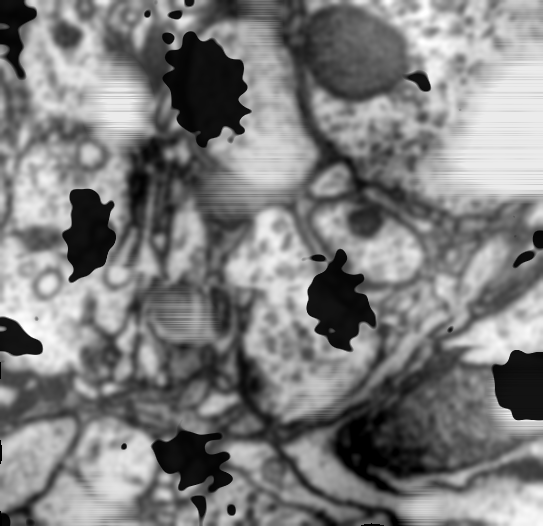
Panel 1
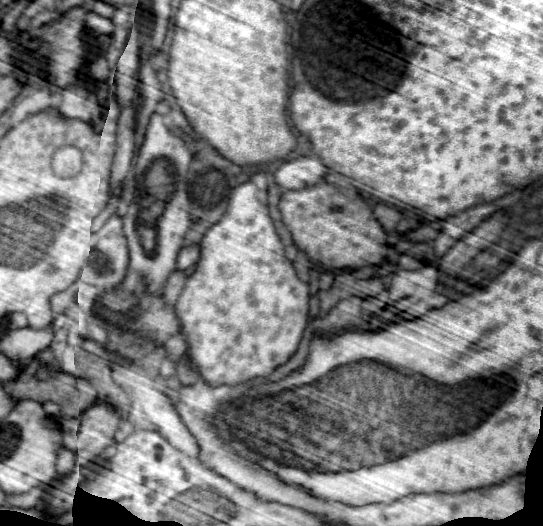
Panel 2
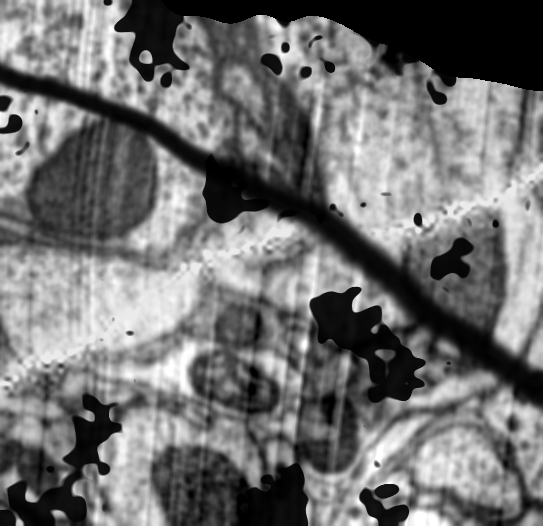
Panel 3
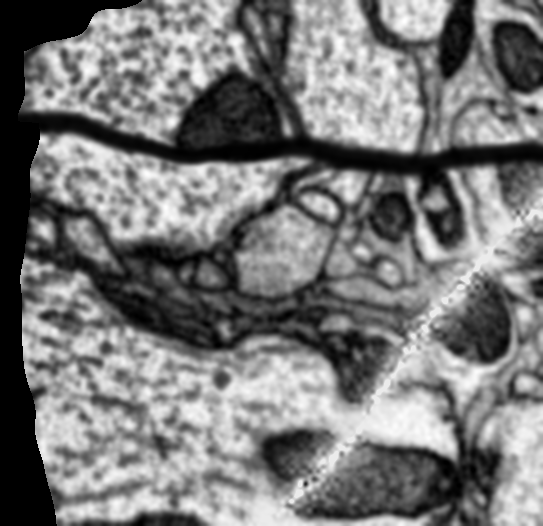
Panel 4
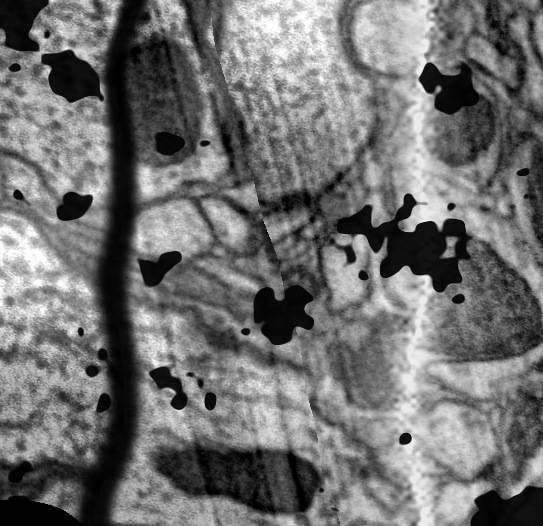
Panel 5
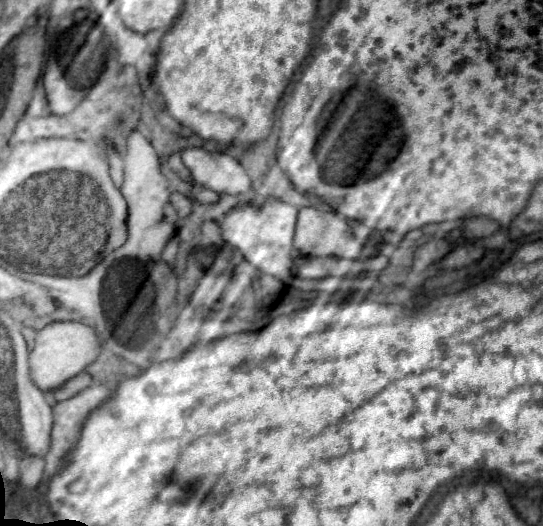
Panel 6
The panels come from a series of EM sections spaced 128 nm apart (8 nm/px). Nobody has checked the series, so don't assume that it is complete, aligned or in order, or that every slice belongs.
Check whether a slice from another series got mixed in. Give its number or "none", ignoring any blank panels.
none

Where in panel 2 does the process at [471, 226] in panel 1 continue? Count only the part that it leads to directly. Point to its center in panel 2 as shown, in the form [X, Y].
[429, 230]

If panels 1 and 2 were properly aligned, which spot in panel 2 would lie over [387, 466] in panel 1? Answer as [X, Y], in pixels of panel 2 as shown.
[306, 451]

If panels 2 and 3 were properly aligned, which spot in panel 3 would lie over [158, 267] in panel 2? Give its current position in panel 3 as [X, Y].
[309, 385]

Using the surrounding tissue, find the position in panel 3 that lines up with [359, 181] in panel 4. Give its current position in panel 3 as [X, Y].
[210, 292]

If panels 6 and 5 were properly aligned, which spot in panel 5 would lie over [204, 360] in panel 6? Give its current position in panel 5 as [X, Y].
[290, 356]

